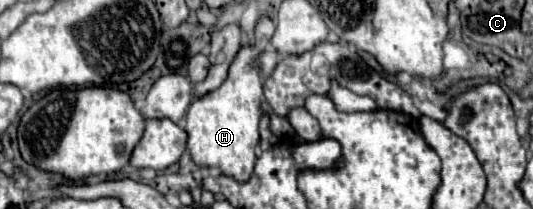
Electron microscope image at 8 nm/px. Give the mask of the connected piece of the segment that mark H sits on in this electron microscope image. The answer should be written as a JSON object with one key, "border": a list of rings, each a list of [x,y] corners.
{"border":[[[263,16],[255,26],[257,42],[253,46],[243,46],[239,50],[223,86],[219,86],[219,90],[203,98],[193,100],[185,118],[185,130],[189,134],[187,150],[193,162],[197,166],[219,168],[225,176],[231,176],[237,182],[249,180],[257,160],[255,148],[259,144],[259,120],[261,120],[259,104],[263,98],[263,84],[257,70],[253,70],[251,64],[257,62],[259,54],[269,46],[273,32],[275,32],[273,20]]]}

